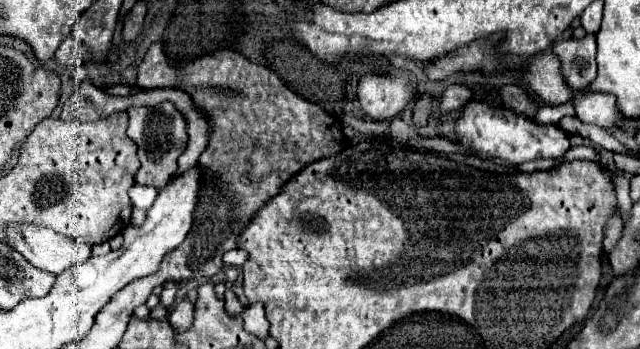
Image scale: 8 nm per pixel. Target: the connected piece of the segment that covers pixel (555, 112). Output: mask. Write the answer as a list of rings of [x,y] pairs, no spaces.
[[[570,102],[566,106],[546,106],[546,104],[542,104],[538,108],[538,112],[534,114],[534,122],[544,124],[544,126],[546,124],[558,124],[558,120],[562,116],[574,116],[574,108],[570,106]]]

